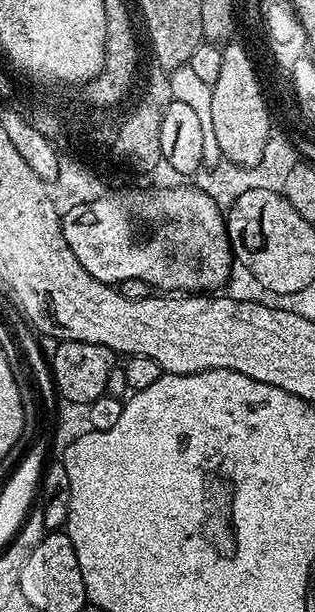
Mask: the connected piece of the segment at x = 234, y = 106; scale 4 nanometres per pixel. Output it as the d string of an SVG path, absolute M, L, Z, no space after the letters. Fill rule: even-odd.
M229 43L221 49L222 67L219 79L212 85L211 123L215 127L215 139L221 148L221 157L237 166L253 166L263 157L267 147L268 127L271 124L269 109L265 106L265 89L256 87L253 70L246 60L241 43Z

